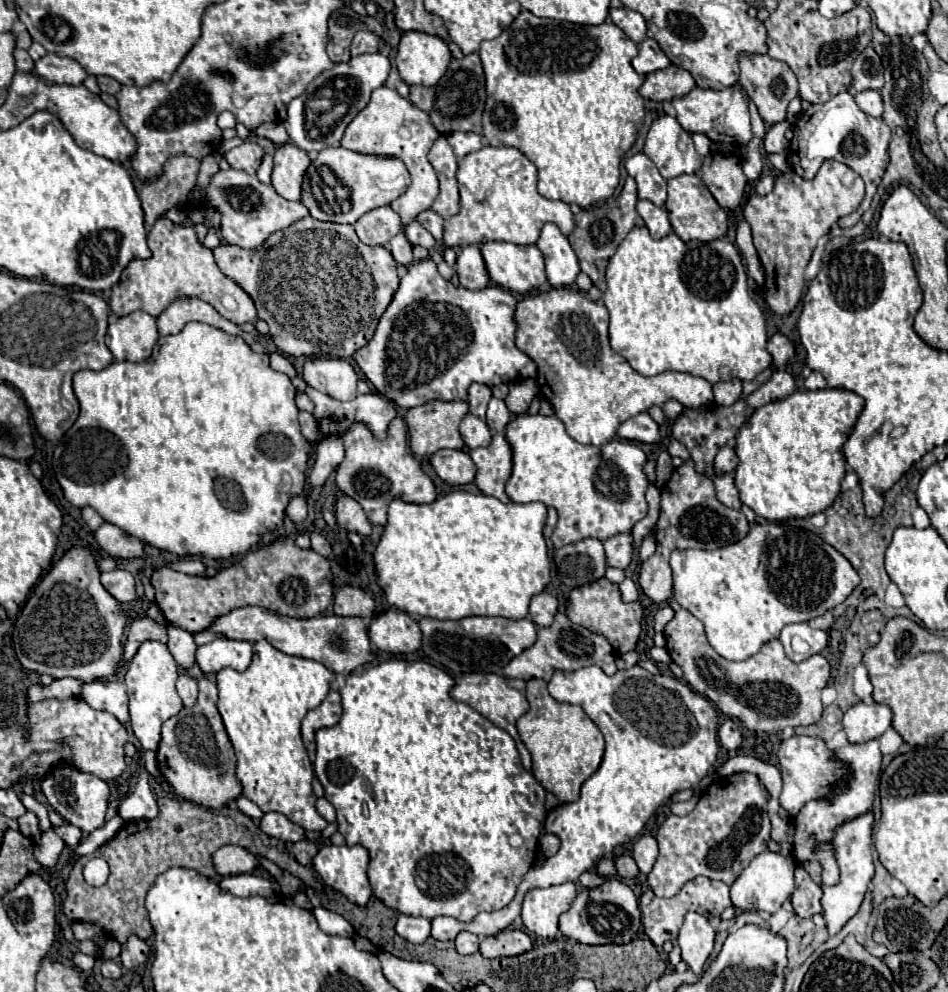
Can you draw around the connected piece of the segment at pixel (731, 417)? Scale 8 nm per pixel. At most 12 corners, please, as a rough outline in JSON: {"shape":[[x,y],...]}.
{"shape":[[746,399],[686,409],[672,437],[700,475],[748,421]]}

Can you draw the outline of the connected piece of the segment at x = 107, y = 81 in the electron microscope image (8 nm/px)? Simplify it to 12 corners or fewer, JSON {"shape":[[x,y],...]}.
{"shape":[[98,77],[102,93],[116,95],[120,83],[112,77]]}

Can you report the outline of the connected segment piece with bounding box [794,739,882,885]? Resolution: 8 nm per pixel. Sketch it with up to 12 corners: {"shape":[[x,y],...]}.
{"shape":[[878,739],[836,749],[850,781],[794,819],[794,857],[816,859],[824,885],[840,879],[828,841],[872,807],[882,767]]}

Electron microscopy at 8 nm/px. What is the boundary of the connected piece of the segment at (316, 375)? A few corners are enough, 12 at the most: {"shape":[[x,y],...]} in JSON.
{"shape":[[308,359],[310,387],[348,401],[358,375],[344,359]]}

